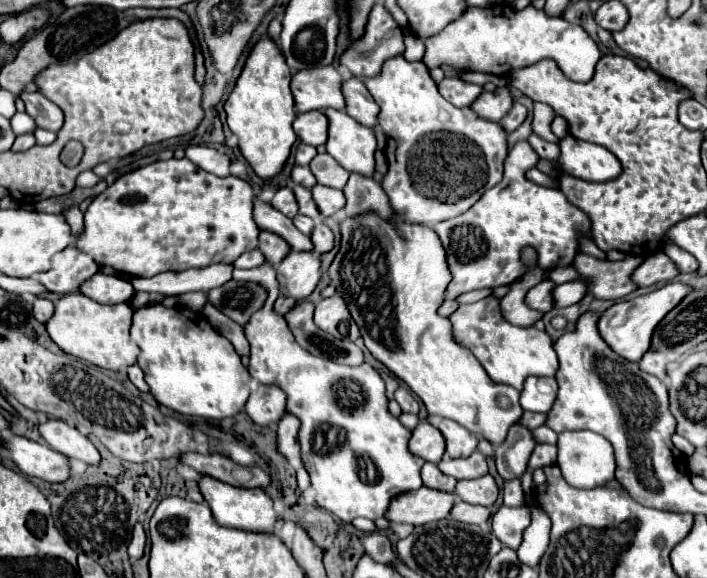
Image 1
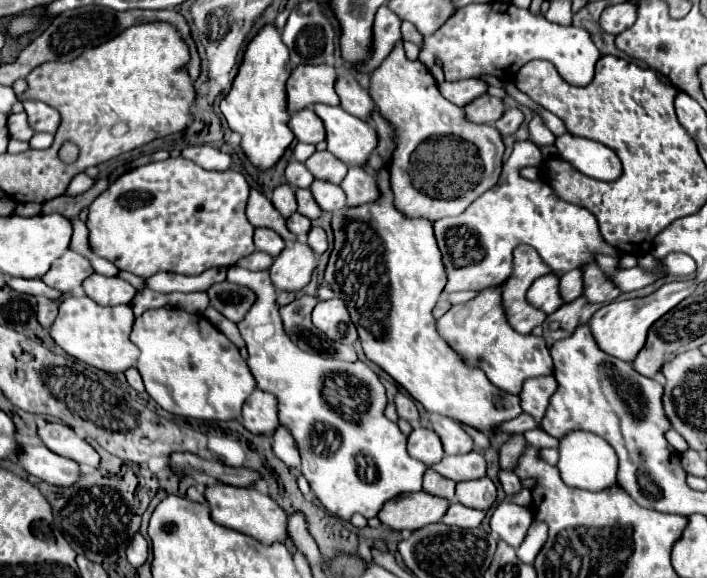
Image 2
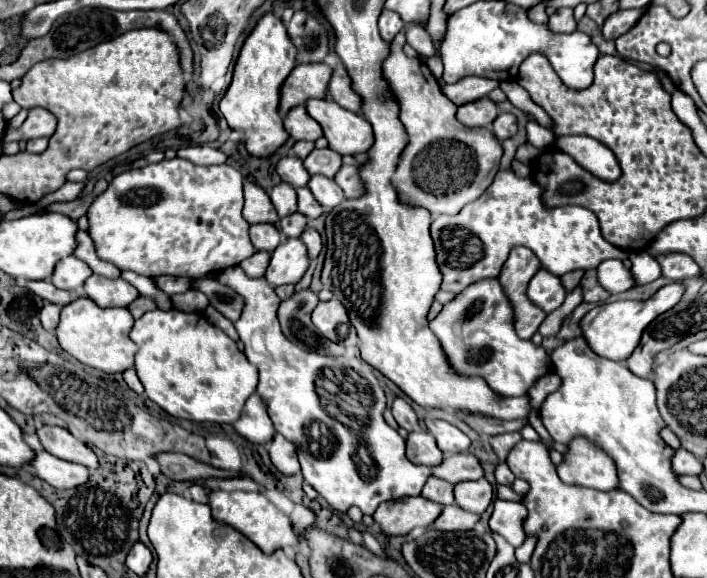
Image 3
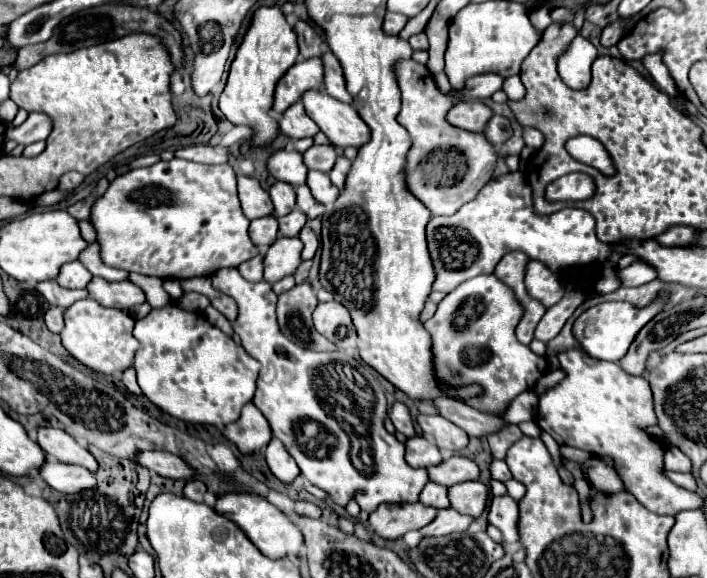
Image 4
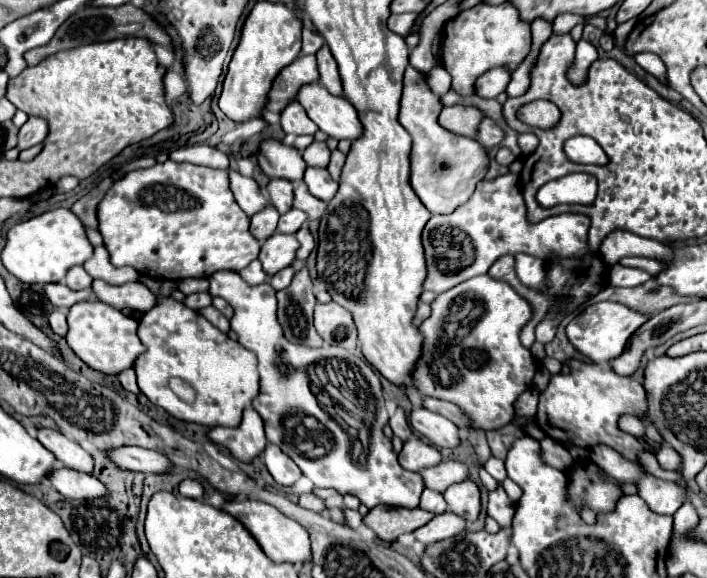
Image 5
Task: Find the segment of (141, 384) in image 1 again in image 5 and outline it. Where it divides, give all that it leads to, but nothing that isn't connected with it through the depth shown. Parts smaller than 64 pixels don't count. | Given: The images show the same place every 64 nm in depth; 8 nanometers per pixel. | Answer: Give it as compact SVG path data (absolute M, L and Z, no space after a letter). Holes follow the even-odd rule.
M128 368L128 370L120 372L120 374L118 374L118 380L120 380L120 384L122 384L128 392L134 392L134 394L140 392L140 390L138 390L138 384L136 384L136 372L134 372L134 368Z

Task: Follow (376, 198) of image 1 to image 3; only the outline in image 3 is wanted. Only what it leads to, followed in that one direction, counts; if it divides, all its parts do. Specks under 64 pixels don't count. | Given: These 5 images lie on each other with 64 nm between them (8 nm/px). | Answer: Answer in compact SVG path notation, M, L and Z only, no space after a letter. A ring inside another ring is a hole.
M342 164L342 168L336 172L334 182L344 190L346 198L356 198L362 192L362 188L360 188L362 184L360 184L358 170L354 164Z

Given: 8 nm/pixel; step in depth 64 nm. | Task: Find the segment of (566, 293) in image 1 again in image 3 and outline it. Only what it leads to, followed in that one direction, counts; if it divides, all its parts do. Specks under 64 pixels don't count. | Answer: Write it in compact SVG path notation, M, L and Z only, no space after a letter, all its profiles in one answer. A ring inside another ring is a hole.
M574 270L561 276L561 282L566 292L570 292L580 284L580 278L584 276L584 270Z

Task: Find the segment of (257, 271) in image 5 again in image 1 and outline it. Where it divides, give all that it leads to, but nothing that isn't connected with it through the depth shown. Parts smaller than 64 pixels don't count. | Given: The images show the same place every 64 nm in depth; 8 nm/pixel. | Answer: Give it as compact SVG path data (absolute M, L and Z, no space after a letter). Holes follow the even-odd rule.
M252 250L252 252L244 252L236 262L234 262L234 268L256 268L256 266L262 266L266 262L264 254L260 250Z

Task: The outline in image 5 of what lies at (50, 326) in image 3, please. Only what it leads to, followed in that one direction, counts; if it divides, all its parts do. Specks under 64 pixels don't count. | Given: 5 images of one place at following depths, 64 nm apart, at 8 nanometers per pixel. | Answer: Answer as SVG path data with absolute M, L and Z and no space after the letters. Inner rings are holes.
M54 310L54 312L50 314L50 326L52 326L52 330L54 330L56 334L66 336L66 332L68 332L66 312L64 312L64 310Z

